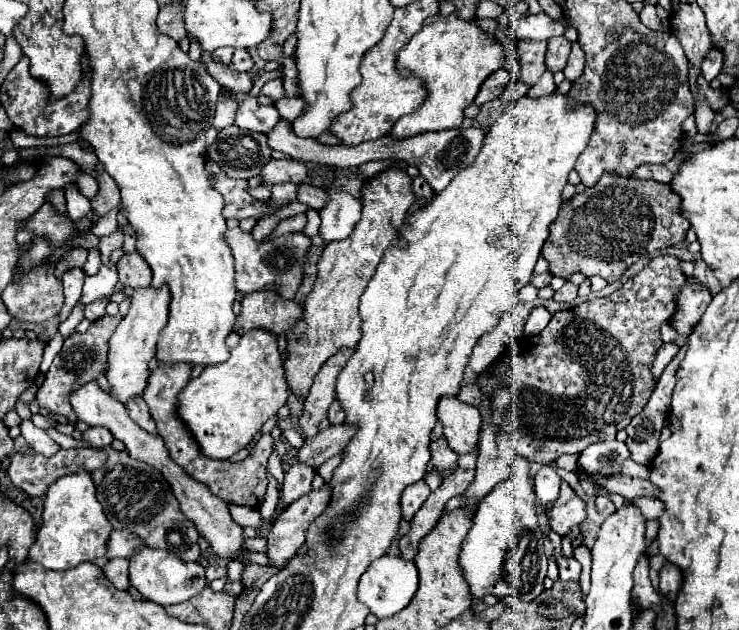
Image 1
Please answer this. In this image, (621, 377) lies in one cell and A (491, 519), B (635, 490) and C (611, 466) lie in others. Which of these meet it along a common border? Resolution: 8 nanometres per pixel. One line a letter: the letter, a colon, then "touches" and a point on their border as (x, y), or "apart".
A: touches (522, 456)
B: apart
C: touches (595, 442)

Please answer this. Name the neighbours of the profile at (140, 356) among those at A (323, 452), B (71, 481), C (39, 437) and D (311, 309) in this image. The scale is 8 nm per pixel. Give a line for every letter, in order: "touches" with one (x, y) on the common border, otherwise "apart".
A: apart
B: apart
C: apart
D: apart

